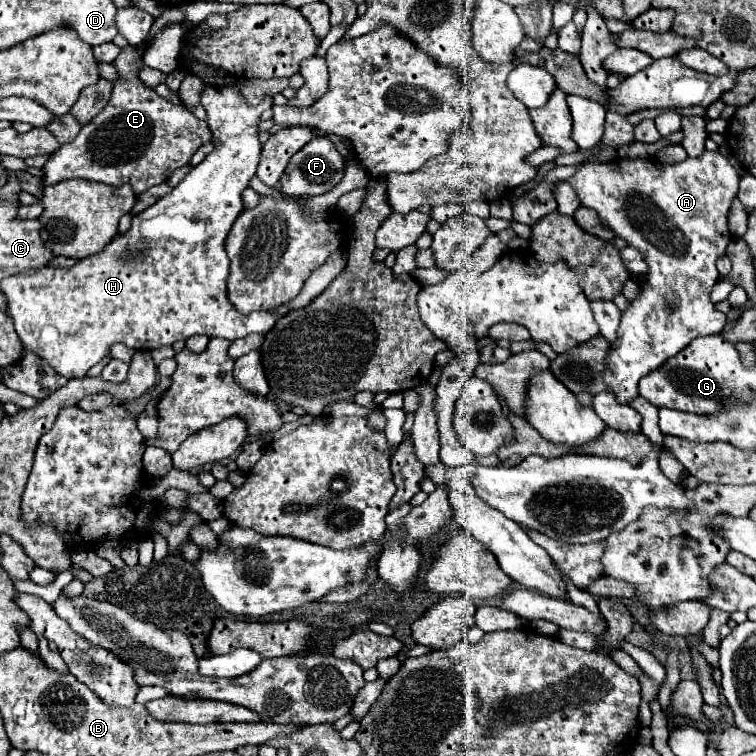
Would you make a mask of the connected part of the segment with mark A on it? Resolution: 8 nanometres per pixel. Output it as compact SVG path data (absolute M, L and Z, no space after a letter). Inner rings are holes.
M704 151L704 153L702 153L700 157L696 157L696 159L690 159L690 157L688 157L688 159L682 161L682 163L660 165L660 167L658 167L658 161L650 161L650 159L620 159L620 161L612 161L612 163L584 165L584 167L580 167L580 169L578 169L570 179L566 179L566 181L578 191L578 197L580 197L580 201L582 201L584 207L594 209L594 211L600 215L600 219L602 219L618 237L626 239L628 245L632 245L632 247L636 247L636 249L640 249L640 251L644 253L646 263L648 263L648 267L650 267L648 275L644 277L640 295L630 303L630 307L628 307L630 311L624 311L624 313L622 313L622 321L620 321L620 329L618 329L618 339L616 339L616 343L610 347L610 353L608 353L608 369L606 369L606 375L604 375L604 383L608 383L608 387L612 389L614 397L616 397L620 403L628 403L630 399L634 399L634 397L638 395L638 381L640 381L644 375L648 375L650 371L658 369L666 359L670 359L670 357L674 357L676 353L680 353L692 339L720 333L720 331L724 329L724 325L736 323L736 321L740 319L740 309L732 307L730 313L728 313L728 317L726 317L724 313L716 311L714 305L710 303L710 291L712 291L712 287L716 285L716 279L718 279L716 259L726 253L726 247L731 241L731 234L726 217L728 217L728 211L730 211L730 203L732 203L732 199L734 199L736 193L738 193L738 173L736 173L736 169L730 165L730 161L728 161L722 153L718 153L718 151Z

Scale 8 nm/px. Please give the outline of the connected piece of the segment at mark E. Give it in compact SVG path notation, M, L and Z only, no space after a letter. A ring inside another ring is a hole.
M132 45L120 51L114 65L120 73L120 81L114 85L108 107L104 107L88 127L82 127L72 143L62 145L52 153L50 161L44 165L46 185L80 177L112 187L128 183L140 195L146 189L168 181L174 169L188 165L196 149L210 141L212 135L206 121L196 119L182 105L174 105L156 95L138 79L138 69L144 63L132 55ZM124 141L128 143L128 149L124 149Z

